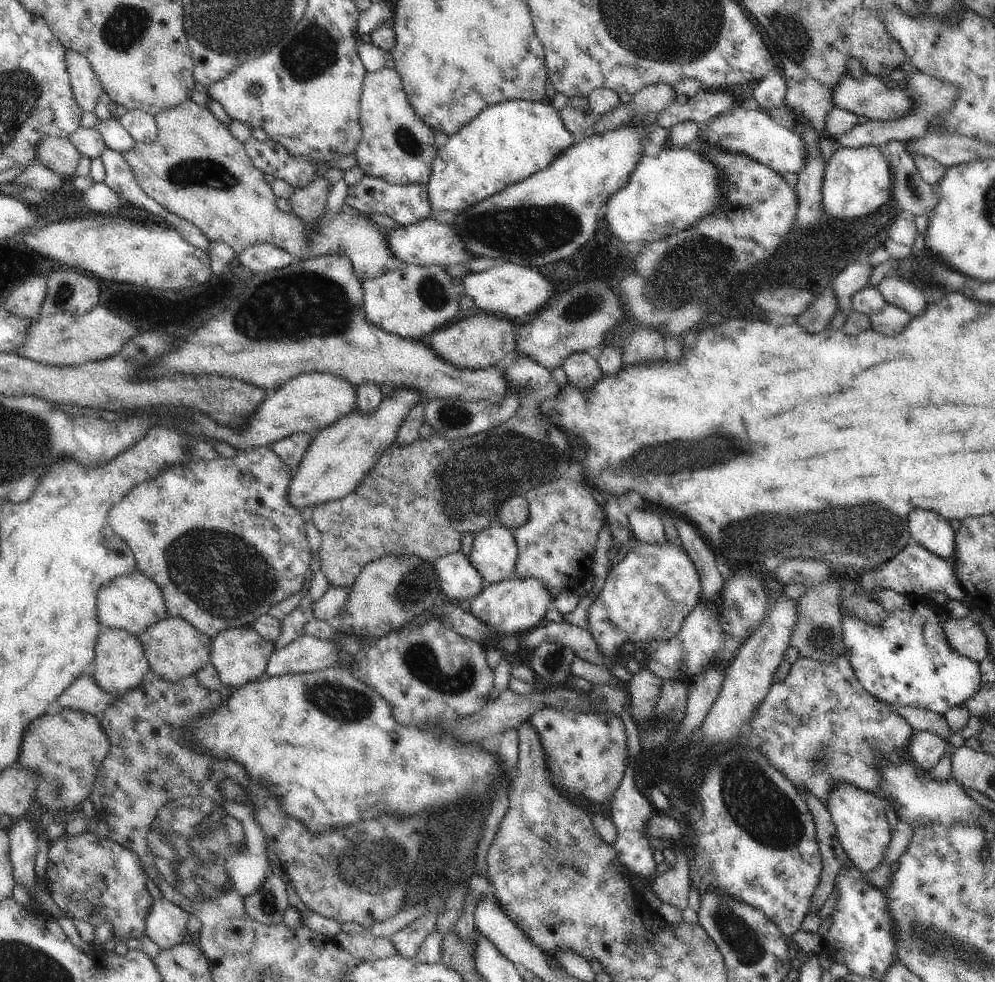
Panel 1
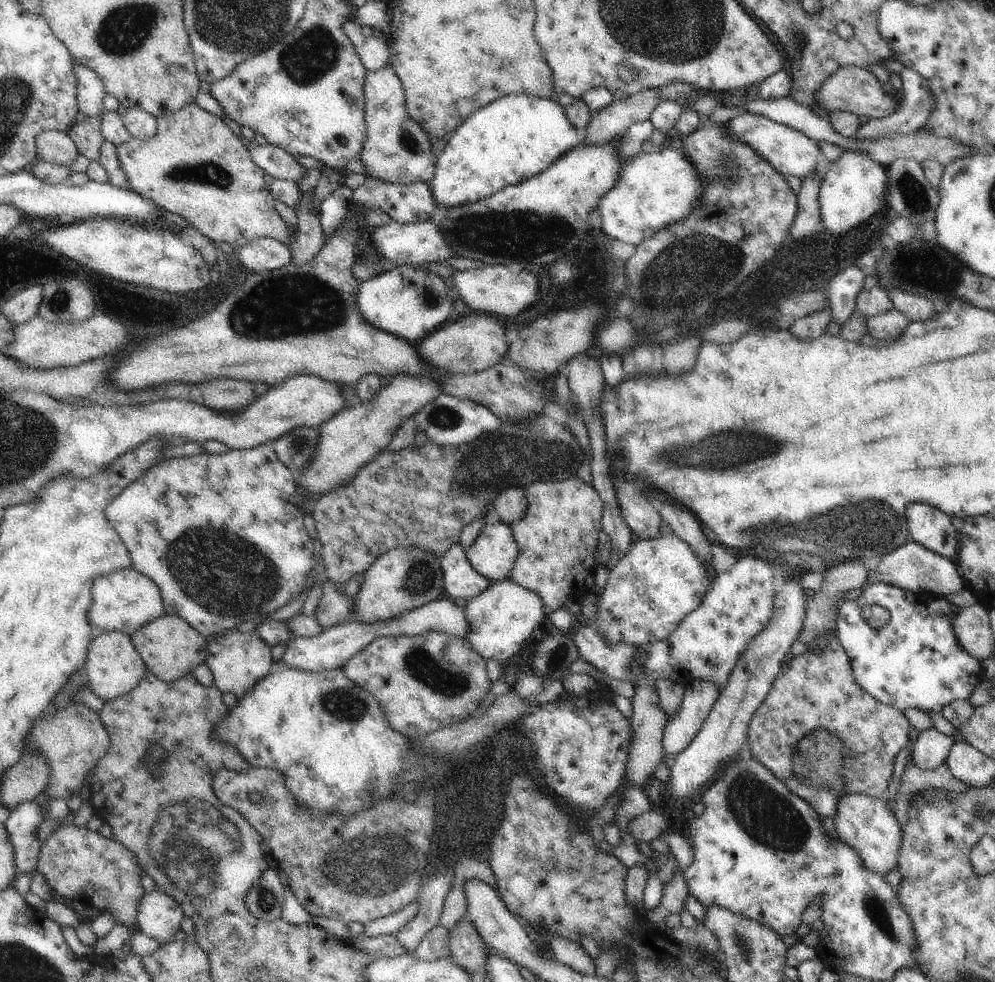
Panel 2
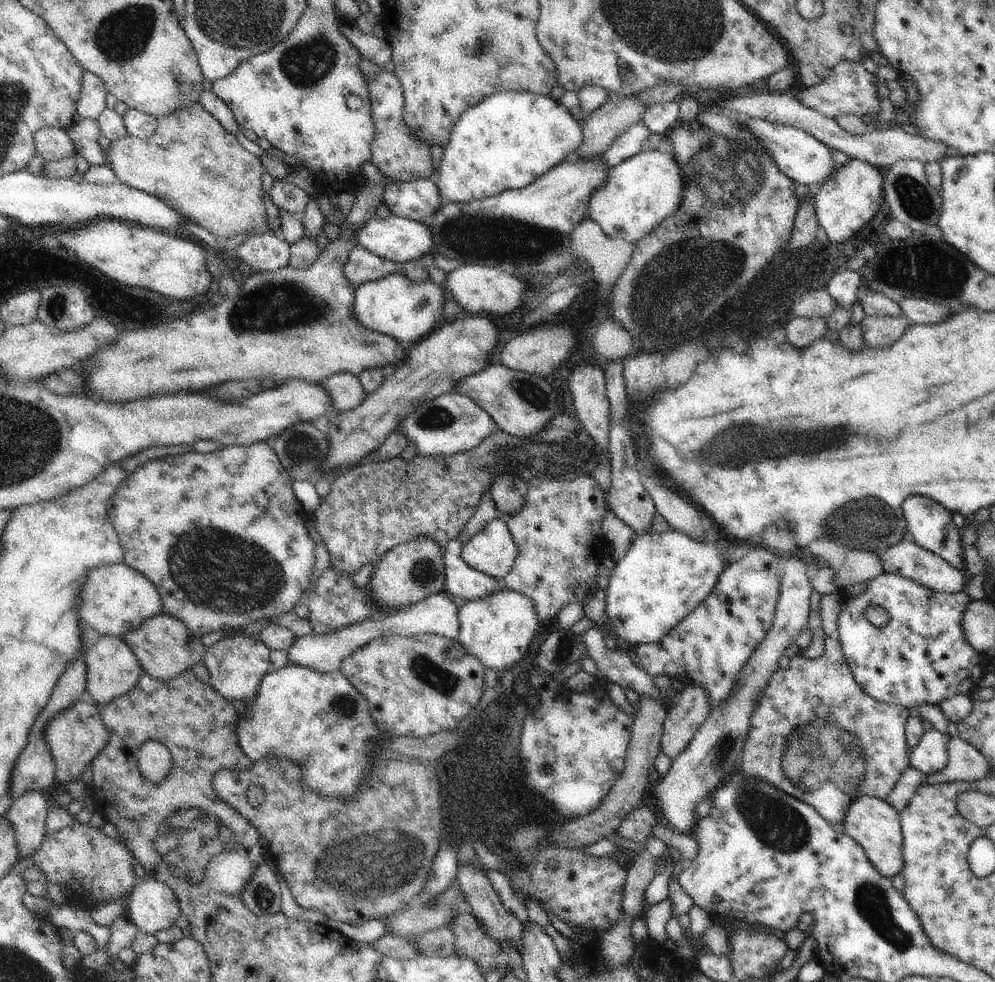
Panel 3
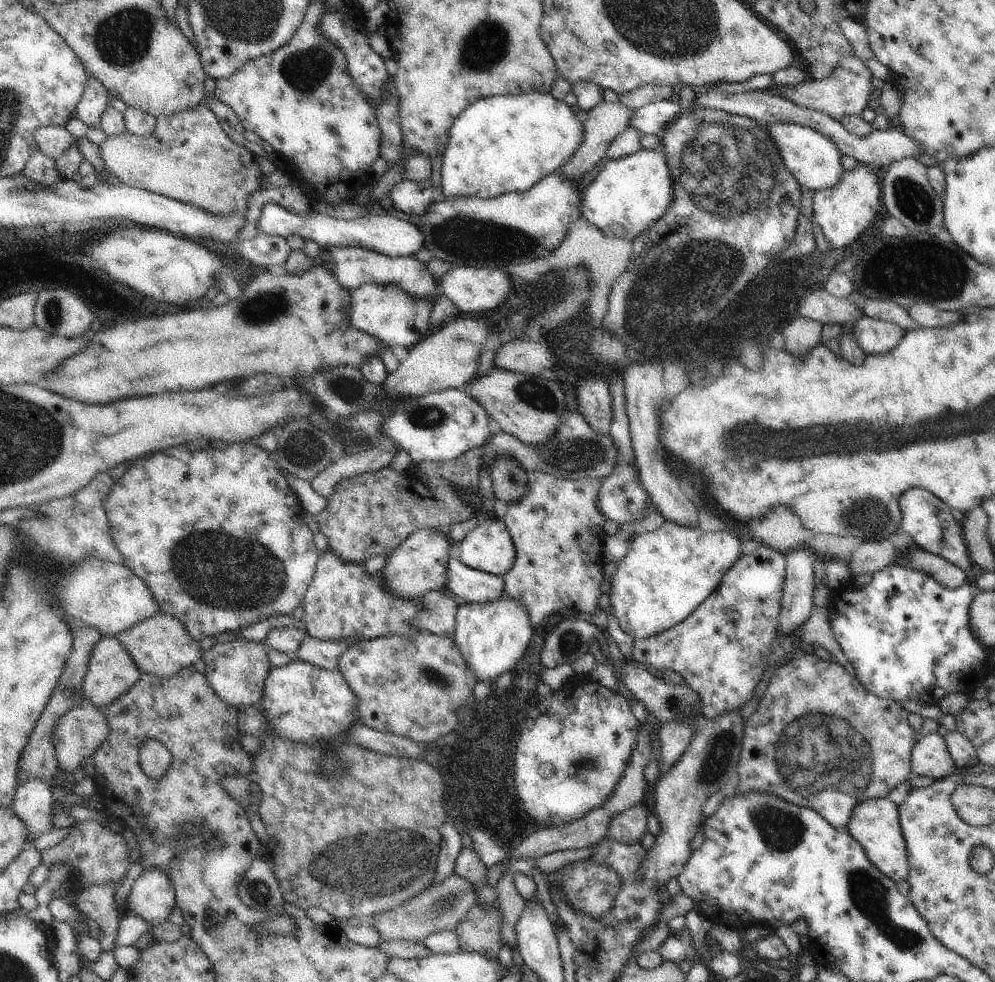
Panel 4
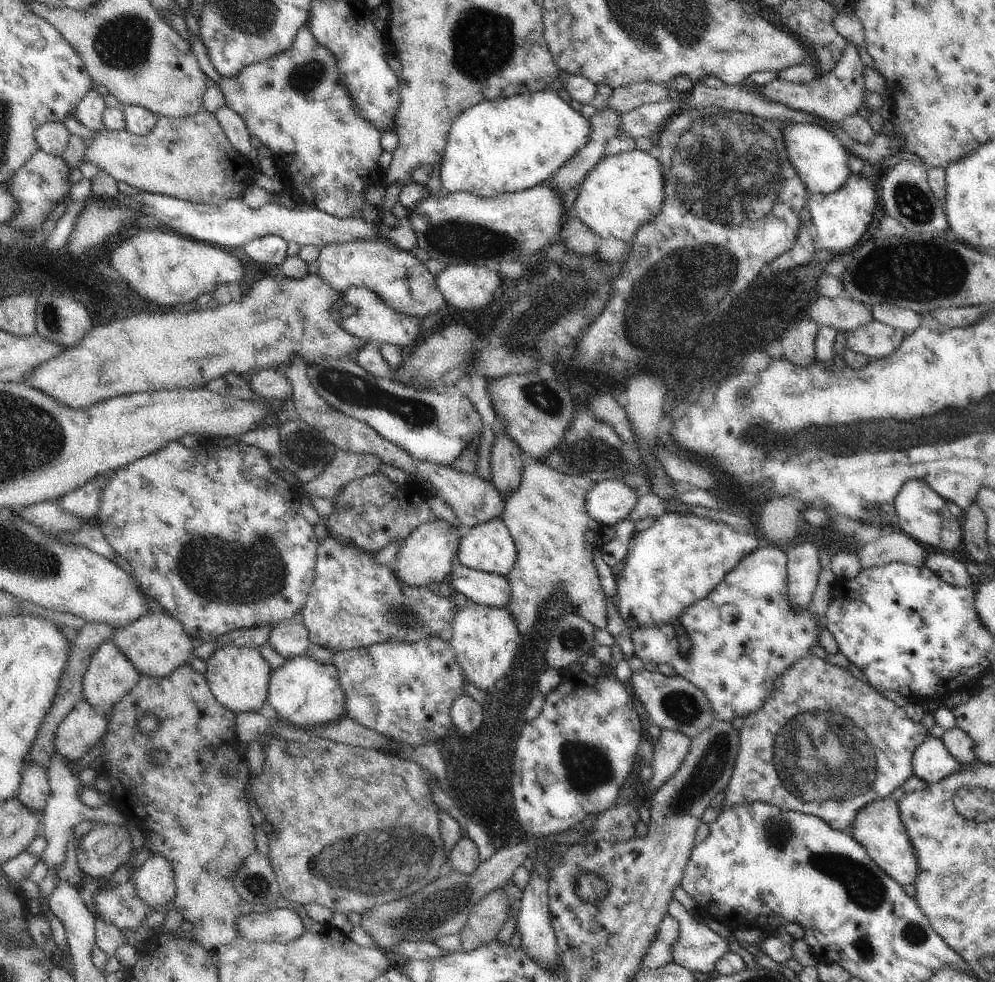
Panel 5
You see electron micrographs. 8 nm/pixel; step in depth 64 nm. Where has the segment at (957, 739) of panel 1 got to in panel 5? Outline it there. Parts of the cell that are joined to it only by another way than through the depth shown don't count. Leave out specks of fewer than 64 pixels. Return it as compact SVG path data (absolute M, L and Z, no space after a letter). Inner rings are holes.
M927 736L913 752L911 772L927 786L939 782L949 774L955 774L957 770L959 770L959 764L955 762L955 758L949 756L949 752L945 750L939 738Z

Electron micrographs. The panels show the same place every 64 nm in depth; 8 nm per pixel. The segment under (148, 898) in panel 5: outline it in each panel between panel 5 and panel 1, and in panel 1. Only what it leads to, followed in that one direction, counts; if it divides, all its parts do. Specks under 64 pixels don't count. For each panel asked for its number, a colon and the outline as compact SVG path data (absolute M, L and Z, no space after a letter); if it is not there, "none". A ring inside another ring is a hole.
1: M155 900L153 914L149 916L149 938L151 942L161 950L167 952L175 946L183 944L183 936L187 934L185 924L187 924L189 914L181 908L175 906L169 900Z
2: M157 886L153 892L145 894L139 906L139 930L141 934L153 938L161 944L171 944L175 932L181 930L181 918L185 914L181 912L179 902L175 902L169 894L161 892Z
3: M145 878L131 894L129 912L139 930L153 936L159 930L173 926L181 910L171 888L159 880Z
4: M155 866L151 870L145 868L133 886L129 902L133 916L141 916L143 920L151 922L153 928L167 922L169 914L175 910L175 890L165 870Z

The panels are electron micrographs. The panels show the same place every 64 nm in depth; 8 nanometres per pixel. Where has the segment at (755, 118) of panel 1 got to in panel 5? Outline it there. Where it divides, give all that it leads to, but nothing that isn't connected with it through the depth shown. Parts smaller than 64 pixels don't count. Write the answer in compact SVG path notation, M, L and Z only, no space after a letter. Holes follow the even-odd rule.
M789 124L781 134L785 136L783 142L787 146L787 158L809 194L833 194L845 184L851 174L847 164L849 152L829 130L815 124Z

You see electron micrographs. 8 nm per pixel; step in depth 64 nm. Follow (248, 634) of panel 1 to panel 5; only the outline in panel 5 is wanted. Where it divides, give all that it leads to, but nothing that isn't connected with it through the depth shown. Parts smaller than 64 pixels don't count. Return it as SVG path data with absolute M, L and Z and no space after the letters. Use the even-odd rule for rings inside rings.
M221 646L215 650L215 654L205 660L207 672L205 680L209 686L209 692L229 712L243 714L243 712L259 712L267 698L267 684L271 676L271 666L261 658L257 648L235 648L235 646Z

